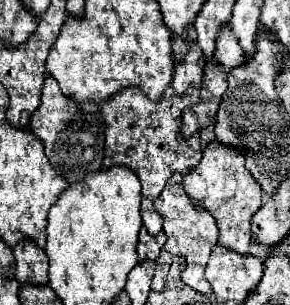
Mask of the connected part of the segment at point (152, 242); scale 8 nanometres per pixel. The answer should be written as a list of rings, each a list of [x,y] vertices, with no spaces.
[[[141,228],[139,232],[139,246],[137,246],[137,254],[139,254],[139,262],[143,260],[157,260],[161,246],[165,244],[165,234],[161,232],[159,236],[151,236],[145,228]]]

